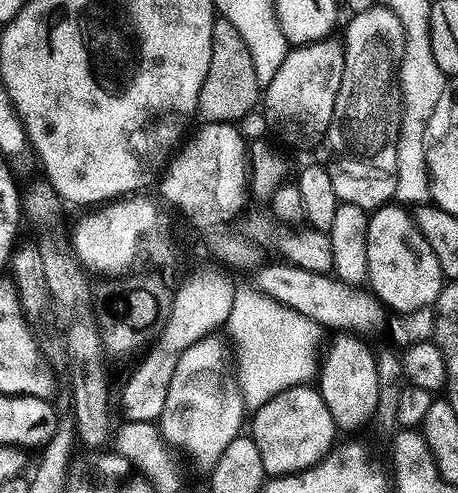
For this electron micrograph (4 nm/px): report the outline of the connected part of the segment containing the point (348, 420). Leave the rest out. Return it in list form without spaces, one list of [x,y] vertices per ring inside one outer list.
[[[341,333],[336,336],[333,345],[328,346],[320,373],[319,390],[331,417],[337,423],[338,432],[357,431],[369,422],[374,422],[379,405],[379,373],[377,372],[378,356],[368,347],[364,338],[352,333]]]

